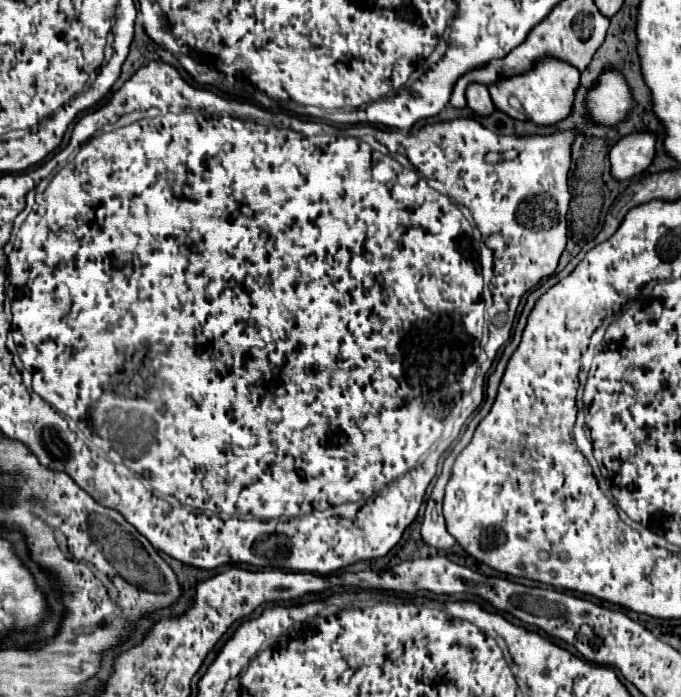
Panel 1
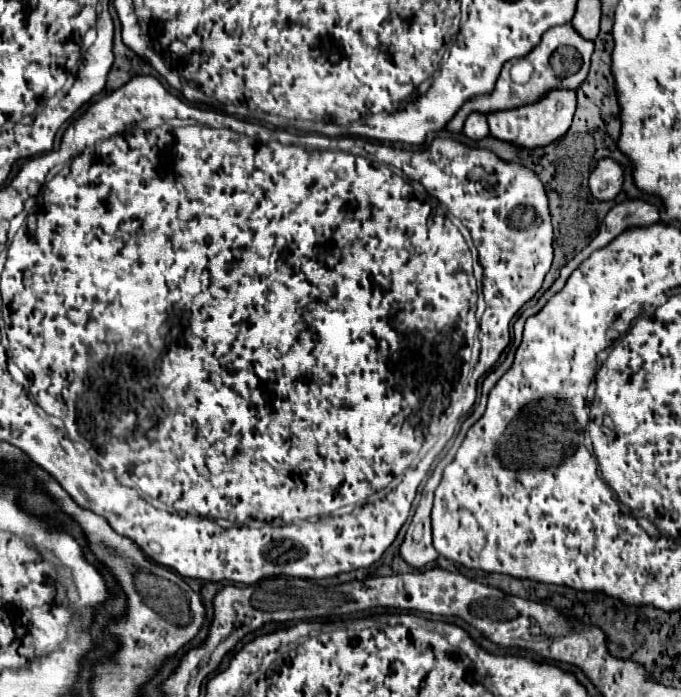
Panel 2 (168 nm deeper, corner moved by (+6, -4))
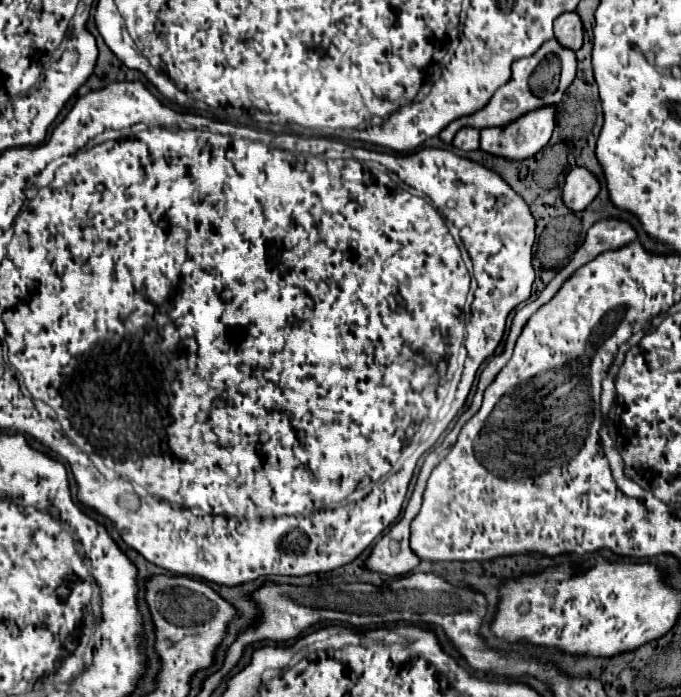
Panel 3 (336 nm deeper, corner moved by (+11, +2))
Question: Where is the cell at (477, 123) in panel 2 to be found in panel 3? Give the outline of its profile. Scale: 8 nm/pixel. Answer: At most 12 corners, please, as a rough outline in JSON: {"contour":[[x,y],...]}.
{"contour":[[462,128],[452,144],[464,152],[478,150],[480,134]]}

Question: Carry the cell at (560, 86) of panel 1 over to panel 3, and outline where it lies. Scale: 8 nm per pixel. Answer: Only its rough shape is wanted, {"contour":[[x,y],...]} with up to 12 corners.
{"contour":[[554,106],[484,128],[480,150],[526,160],[548,144]]}

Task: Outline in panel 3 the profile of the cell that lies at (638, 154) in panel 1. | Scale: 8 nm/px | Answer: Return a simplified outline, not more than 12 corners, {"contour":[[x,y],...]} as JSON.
{"contour":[[572,168],[562,202],[582,212],[600,192],[598,180],[584,168]]}

